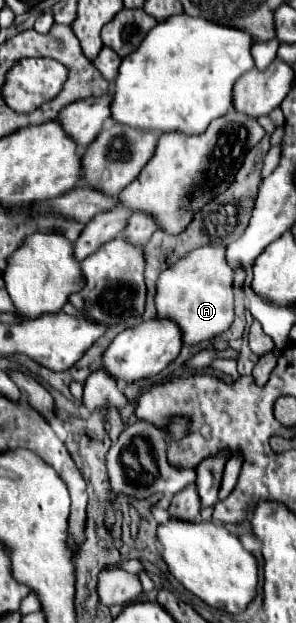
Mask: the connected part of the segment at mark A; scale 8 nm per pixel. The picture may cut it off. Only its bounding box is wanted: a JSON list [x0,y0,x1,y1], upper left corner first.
[156,246,234,344]

